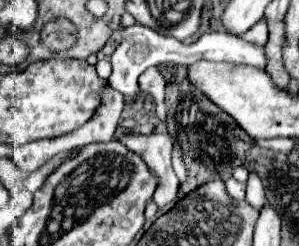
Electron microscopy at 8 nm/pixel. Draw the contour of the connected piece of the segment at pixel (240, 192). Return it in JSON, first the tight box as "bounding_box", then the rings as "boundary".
{"bounding_box":[226,177,246,201],"boundary":[[[230,177],[230,179],[226,181],[226,189],[228,189],[228,195],[230,195],[232,199],[242,201],[242,199],[244,199],[244,191],[246,191],[246,183],[240,183],[240,181],[236,181],[234,177]]]}

